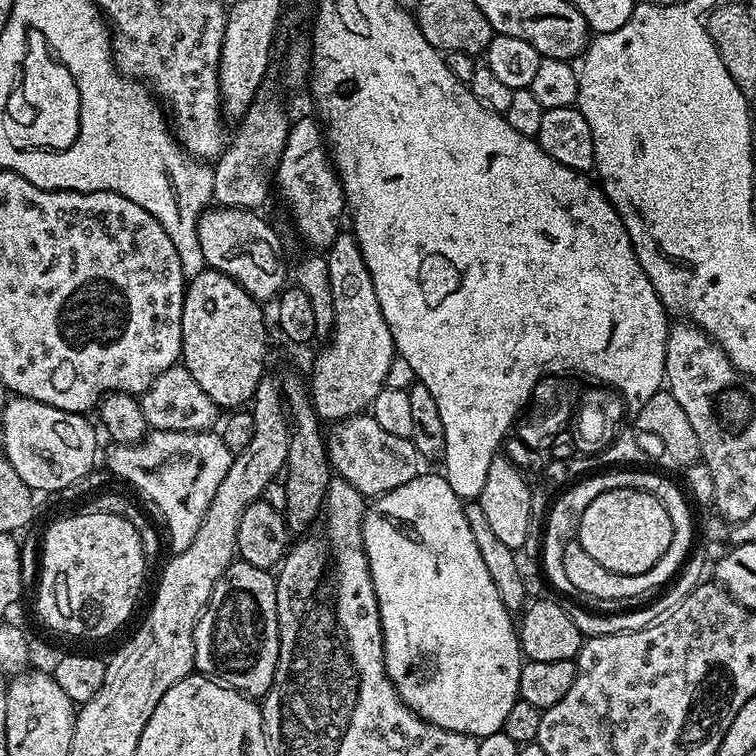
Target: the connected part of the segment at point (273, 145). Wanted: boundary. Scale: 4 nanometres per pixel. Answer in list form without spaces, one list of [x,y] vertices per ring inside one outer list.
[[[261,88],[254,102],[246,110],[246,114],[238,121],[240,128],[236,137],[231,137],[224,152],[215,161],[213,201],[221,208],[263,209],[270,192],[270,177],[275,175],[278,162],[282,158],[282,150],[286,146],[290,116],[284,113],[284,104],[270,90]]]

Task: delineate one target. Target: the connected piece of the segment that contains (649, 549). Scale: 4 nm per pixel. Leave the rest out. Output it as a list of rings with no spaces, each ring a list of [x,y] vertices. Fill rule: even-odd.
[[[614,489],[598,494],[584,508],[578,533],[578,543],[594,562],[623,576],[650,570],[666,554],[671,541],[672,523],[663,500],[642,489]]]

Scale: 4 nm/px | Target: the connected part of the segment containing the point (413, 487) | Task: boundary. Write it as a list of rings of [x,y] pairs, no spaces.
[[[421,474],[415,476],[410,482],[406,482],[406,486],[398,486],[398,490],[390,490],[386,494],[375,497],[364,510],[362,538],[374,582],[374,594],[378,598],[386,675],[396,687],[396,693],[402,698],[402,702],[410,706],[410,710],[417,712],[423,720],[442,730],[454,730],[458,734],[477,738],[501,731],[506,722],[506,714],[510,714],[510,706],[514,706],[514,702],[520,695],[518,678],[522,653],[518,628],[514,623],[513,613],[508,612],[506,606],[502,606],[502,598],[498,598],[498,590],[494,590],[490,570],[486,570],[486,562],[482,562],[482,554],[478,554],[474,534],[470,534],[468,520],[464,517],[464,504],[460,497],[454,494],[454,490],[450,490],[450,482],[446,482],[442,474],[436,474],[436,476]]]

